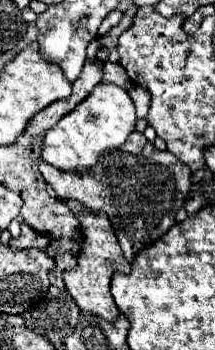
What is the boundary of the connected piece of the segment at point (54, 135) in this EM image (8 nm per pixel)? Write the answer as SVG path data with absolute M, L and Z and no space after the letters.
M98 84L86 100L82 100L70 114L66 114L44 136L42 160L64 172L82 172L92 168L100 154L118 148L136 130L134 102L128 92L116 84Z

